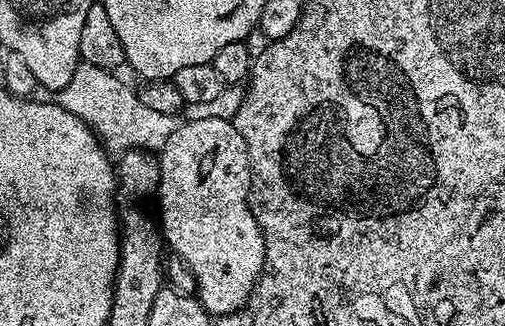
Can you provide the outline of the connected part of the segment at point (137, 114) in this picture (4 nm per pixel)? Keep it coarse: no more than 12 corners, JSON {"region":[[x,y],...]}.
{"region":[[78,64],[56,104],[106,150],[161,150],[174,114],[116,72]]}

